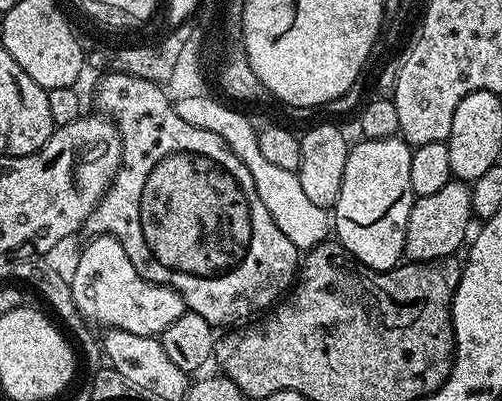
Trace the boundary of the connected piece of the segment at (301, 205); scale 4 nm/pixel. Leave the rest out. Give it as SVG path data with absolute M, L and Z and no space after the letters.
M214 96L181 99L173 102L173 106L188 126L200 126L204 130L212 130L212 134L220 134L220 138L224 138L224 142L242 159L244 166L248 166L248 174L252 174L252 182L256 182L256 194L260 194L260 202L264 202L268 214L272 214L272 222L280 226L284 238L291 240L300 250L309 250L323 243L332 232L332 220L327 209L316 206L316 202L305 196L297 172L289 172L267 162L264 154L260 154L259 129L254 128L244 113L229 108L234 107L229 103L221 104Z

